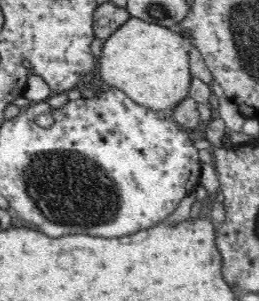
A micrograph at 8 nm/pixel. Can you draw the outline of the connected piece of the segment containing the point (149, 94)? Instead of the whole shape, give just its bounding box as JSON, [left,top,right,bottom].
[101,18,195,114]

